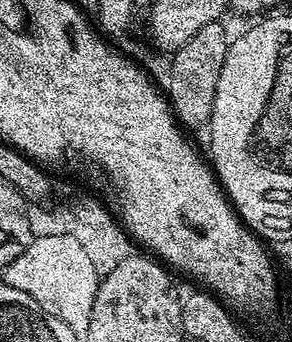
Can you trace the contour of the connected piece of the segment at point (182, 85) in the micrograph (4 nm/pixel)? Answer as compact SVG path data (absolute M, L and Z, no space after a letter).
M221 22L209 23L192 37L179 51L173 52L170 63L170 91L168 102L175 119L183 128L205 128L212 117L212 103L216 101L216 85L220 82L220 69L224 65L228 35Z

